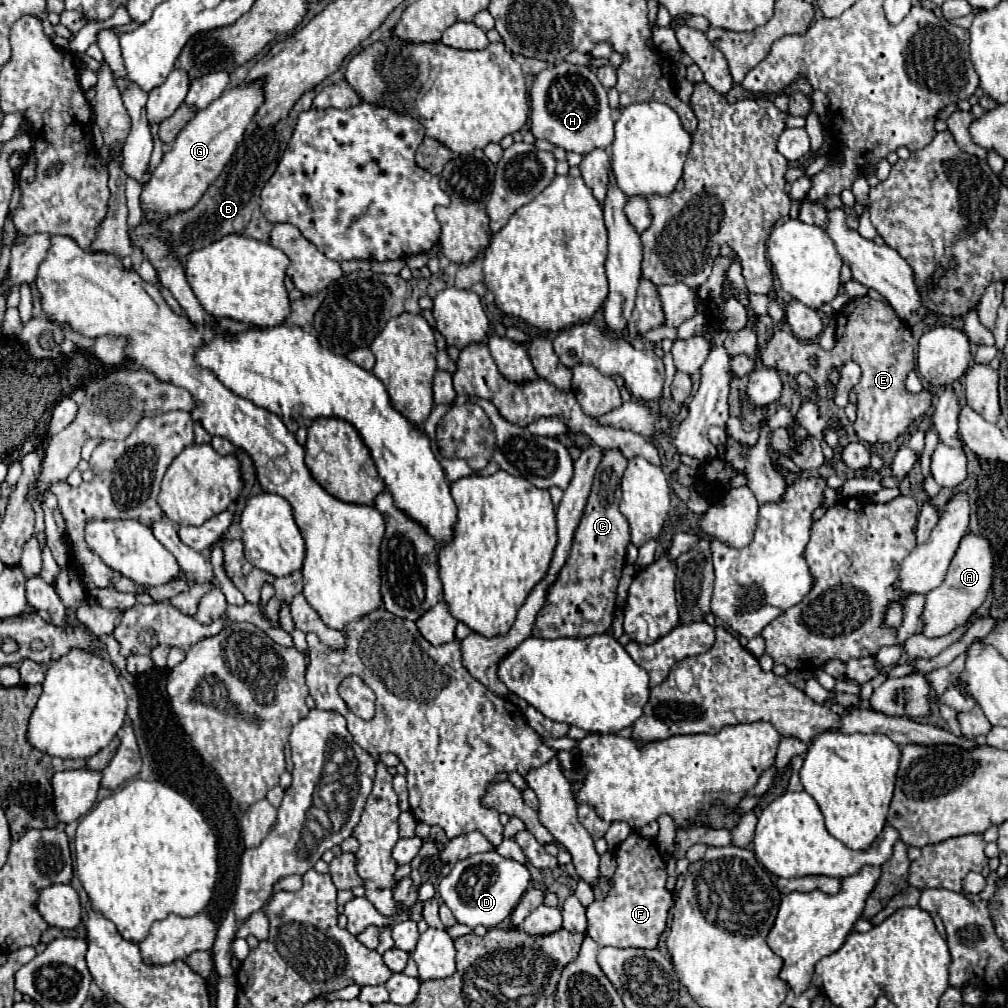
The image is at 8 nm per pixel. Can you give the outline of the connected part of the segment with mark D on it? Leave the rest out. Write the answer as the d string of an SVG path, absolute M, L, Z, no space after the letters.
M495 850L473 854L465 860L457 860L451 864L451 872L439 880L439 896L451 908L459 924L467 924L471 928L483 924L487 928L499 926L505 918L515 910L521 894L529 888L531 874L525 864L503 858Z

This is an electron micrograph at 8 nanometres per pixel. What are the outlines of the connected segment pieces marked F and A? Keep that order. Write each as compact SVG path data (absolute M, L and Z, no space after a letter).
M633 832L617 848L617 870L609 894L587 908L587 936L591 936L599 946L657 948L657 940L665 930L667 910L673 902L671 894L665 890L665 880L665 862L655 842Z
M967 534L947 570L947 576L941 586L925 594L925 608L921 612L921 634L927 638L939 638L953 632L957 626L963 626L971 614L983 604L991 588L993 574L993 556L989 554L989 542L977 534Z

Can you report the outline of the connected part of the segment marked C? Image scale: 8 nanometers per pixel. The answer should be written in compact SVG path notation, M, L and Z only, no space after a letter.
M607 450L603 454L581 522L573 536L571 554L563 564L563 568L559 570L557 580L547 590L545 604L539 610L533 624L533 636L587 638L593 634L605 634L611 628L615 614L617 584L625 566L627 546L631 544L629 522L619 512L619 500L621 500L619 482L625 466L627 458L619 450Z

